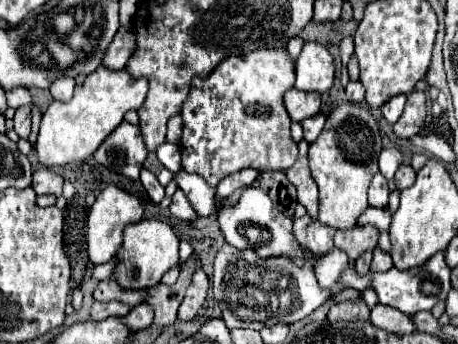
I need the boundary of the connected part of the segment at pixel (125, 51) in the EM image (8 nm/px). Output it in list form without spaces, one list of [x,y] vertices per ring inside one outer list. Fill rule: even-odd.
[[[119,29],[117,35],[113,37],[113,41],[109,43],[105,55],[103,55],[103,67],[109,67],[109,69],[115,69],[115,71],[121,71],[127,63],[127,59],[131,57],[135,49],[135,33],[133,29],[125,31],[125,29]]]

